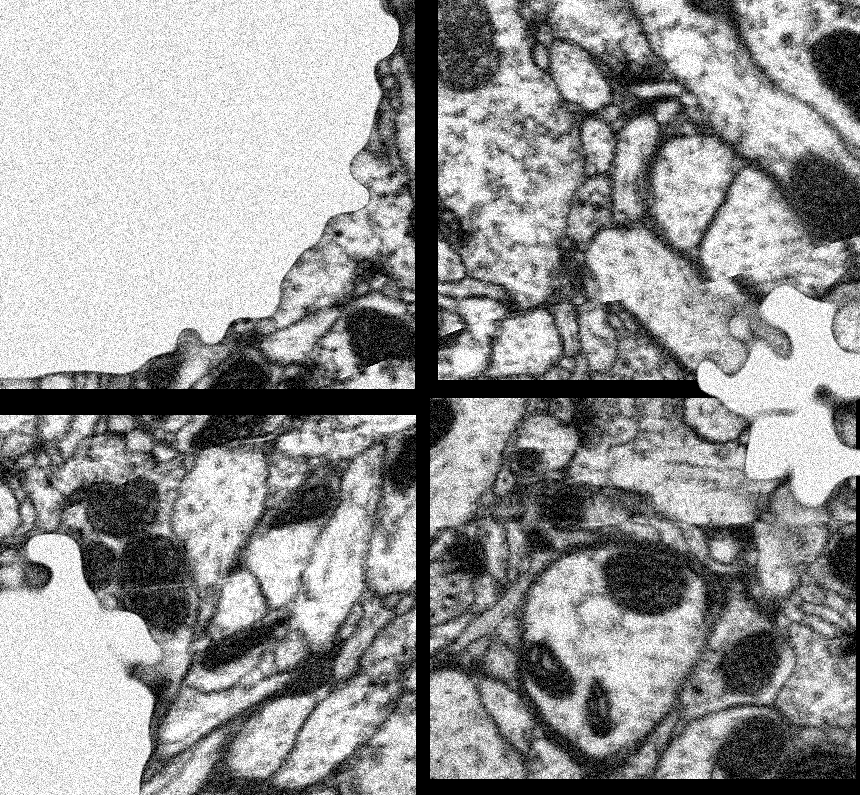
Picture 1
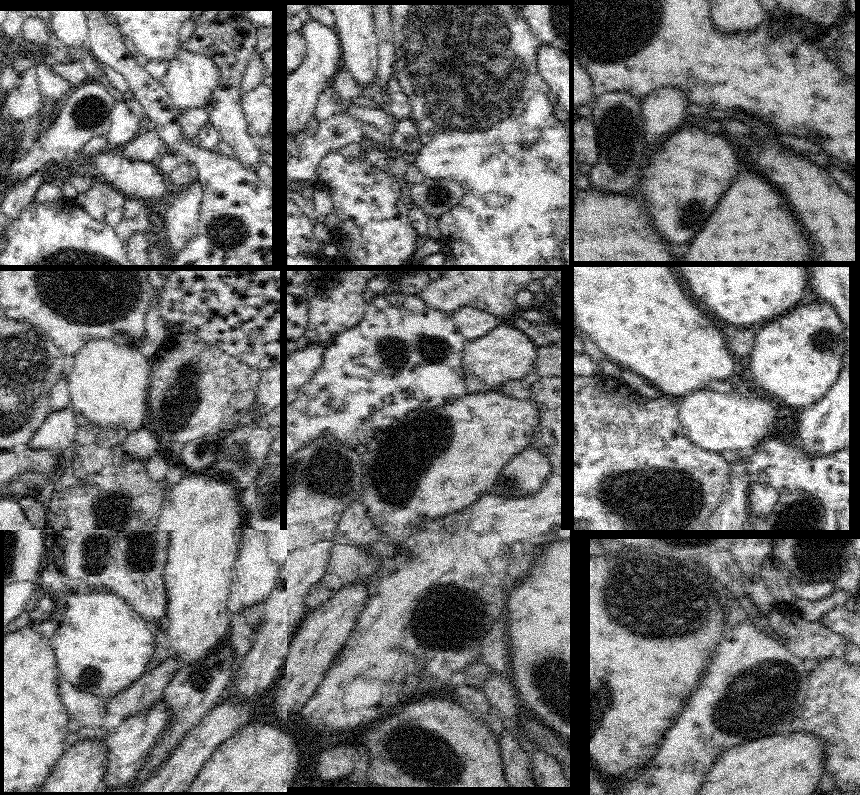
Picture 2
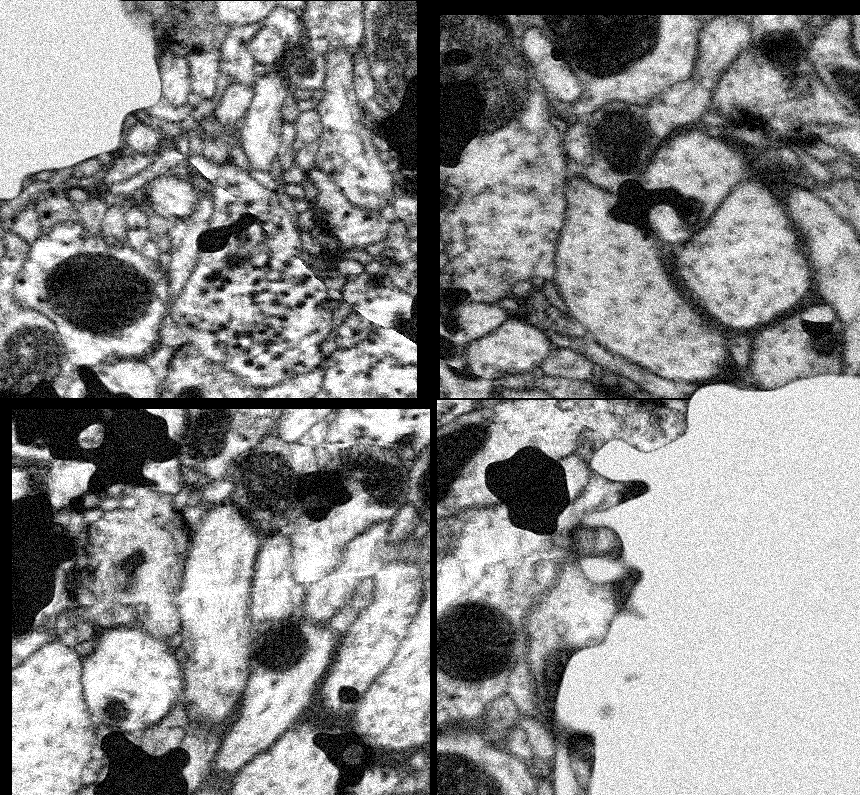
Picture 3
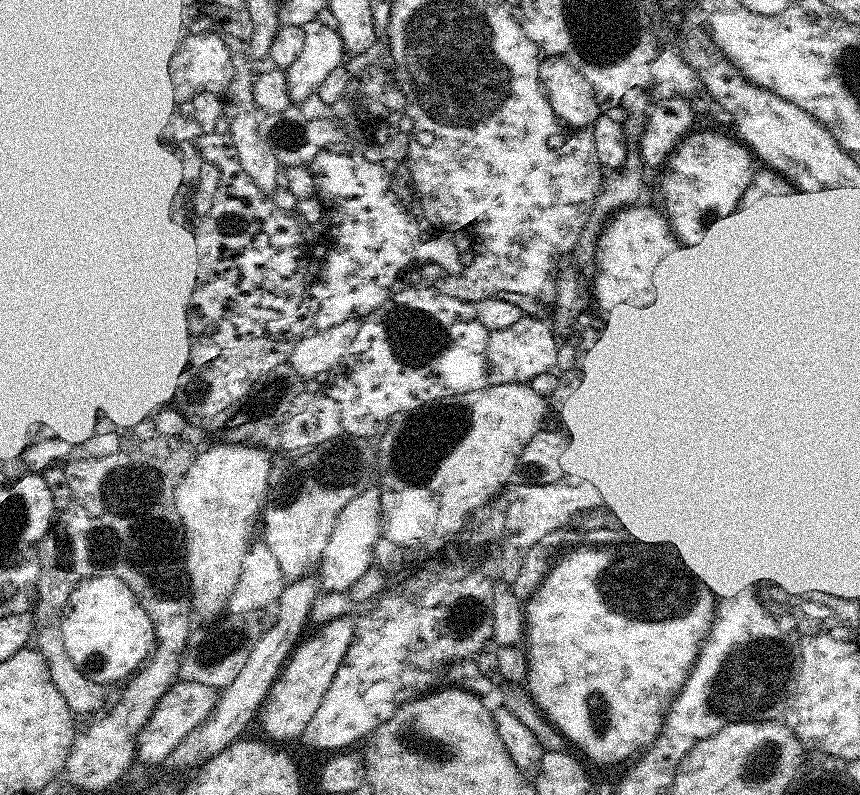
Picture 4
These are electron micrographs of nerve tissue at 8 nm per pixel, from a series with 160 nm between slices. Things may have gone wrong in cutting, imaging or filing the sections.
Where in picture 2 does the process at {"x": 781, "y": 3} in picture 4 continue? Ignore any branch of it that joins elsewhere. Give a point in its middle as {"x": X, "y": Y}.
{"x": 736, "y": 10}

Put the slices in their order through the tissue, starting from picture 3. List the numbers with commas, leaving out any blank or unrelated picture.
3, 2, 4, 1

